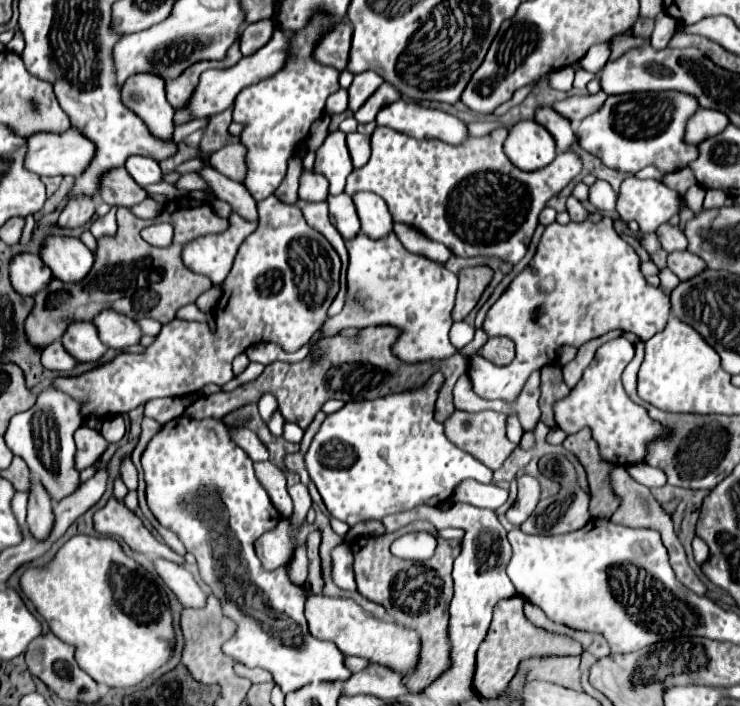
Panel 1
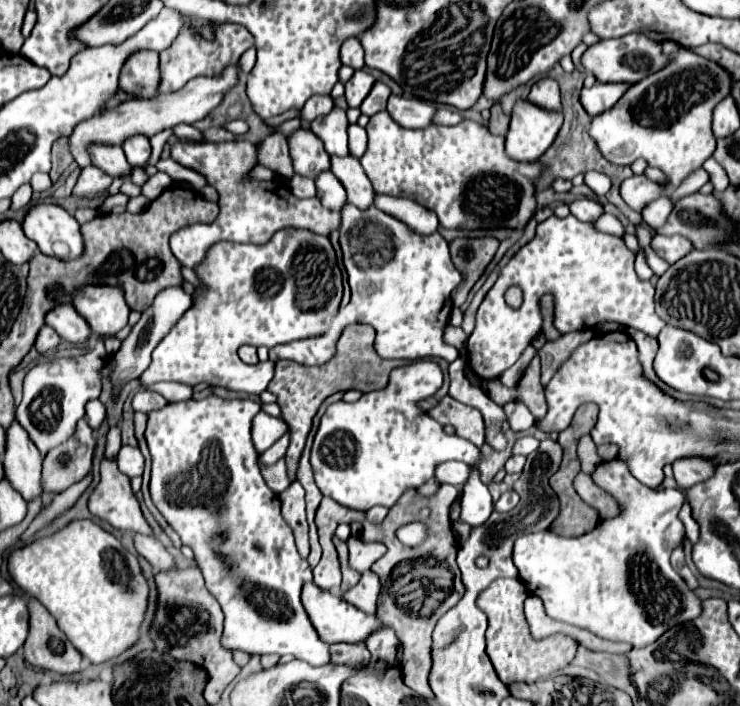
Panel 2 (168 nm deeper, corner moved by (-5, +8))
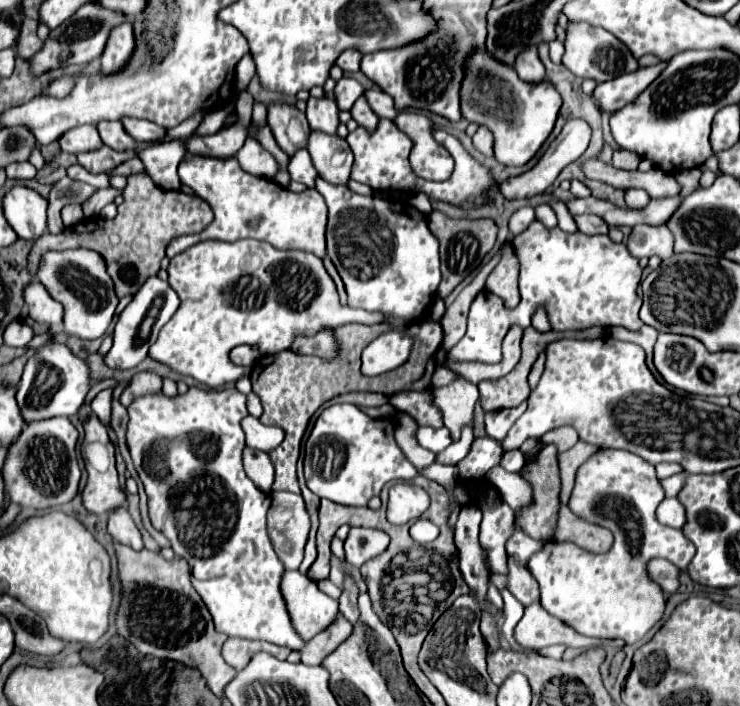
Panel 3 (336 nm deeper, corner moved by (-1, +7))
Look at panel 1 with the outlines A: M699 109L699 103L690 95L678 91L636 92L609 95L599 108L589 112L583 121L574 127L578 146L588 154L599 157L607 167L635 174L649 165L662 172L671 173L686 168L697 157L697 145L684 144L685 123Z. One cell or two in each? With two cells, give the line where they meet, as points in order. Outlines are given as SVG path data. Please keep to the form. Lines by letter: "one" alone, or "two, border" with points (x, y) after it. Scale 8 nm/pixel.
A: one

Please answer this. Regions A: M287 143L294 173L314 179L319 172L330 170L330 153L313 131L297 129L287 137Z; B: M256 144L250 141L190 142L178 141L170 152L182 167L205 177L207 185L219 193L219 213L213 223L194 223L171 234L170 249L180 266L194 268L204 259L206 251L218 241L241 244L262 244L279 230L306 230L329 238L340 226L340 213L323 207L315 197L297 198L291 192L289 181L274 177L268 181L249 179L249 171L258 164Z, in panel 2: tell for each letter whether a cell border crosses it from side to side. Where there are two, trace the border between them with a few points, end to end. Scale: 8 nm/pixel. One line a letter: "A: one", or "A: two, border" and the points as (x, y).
A: one
B: one

